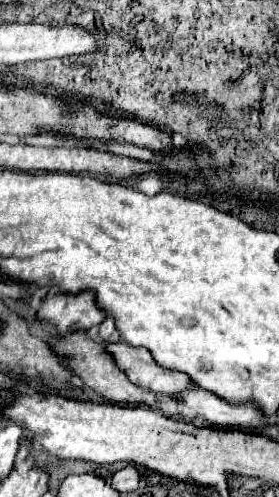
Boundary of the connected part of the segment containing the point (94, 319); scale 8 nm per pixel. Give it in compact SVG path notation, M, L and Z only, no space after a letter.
M83 291L79 295L57 293L43 301L37 319L47 321L57 329L59 337L65 337L71 331L89 331L99 325L105 319L105 311L97 309L93 291Z

